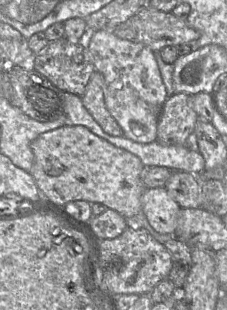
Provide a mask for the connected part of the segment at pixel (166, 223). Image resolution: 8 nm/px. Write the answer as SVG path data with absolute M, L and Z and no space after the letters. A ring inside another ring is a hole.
M164 187L145 189L142 212L150 226L160 234L174 236L181 207Z

